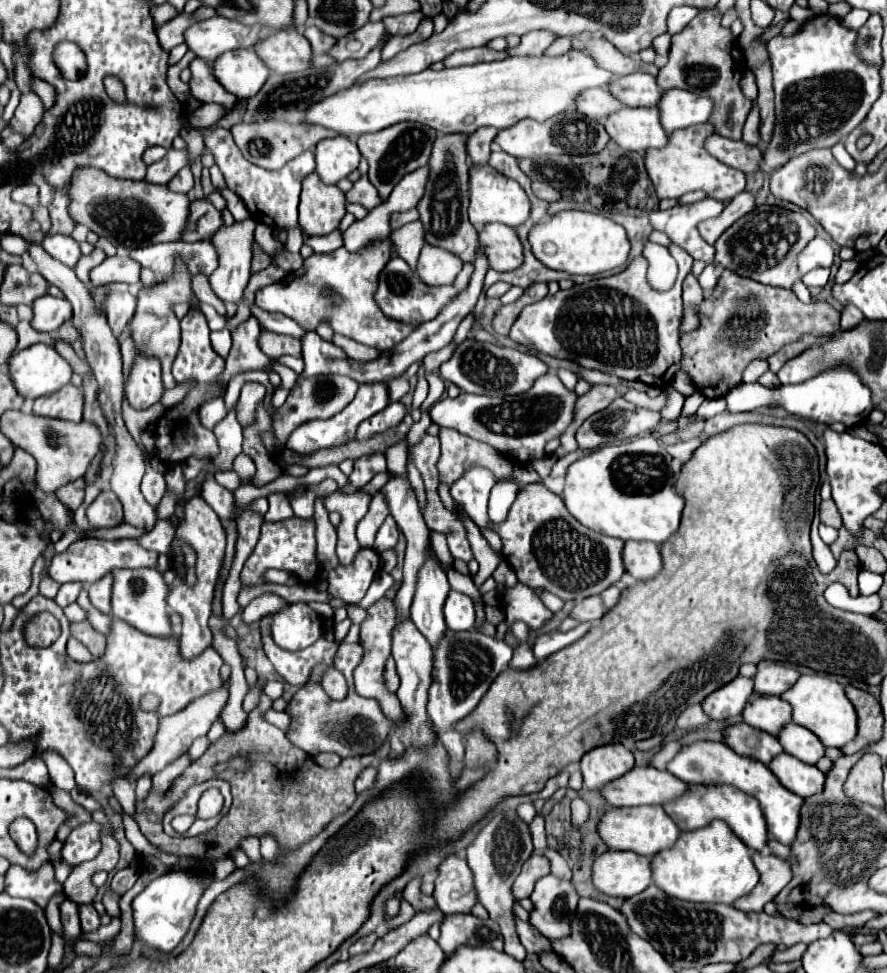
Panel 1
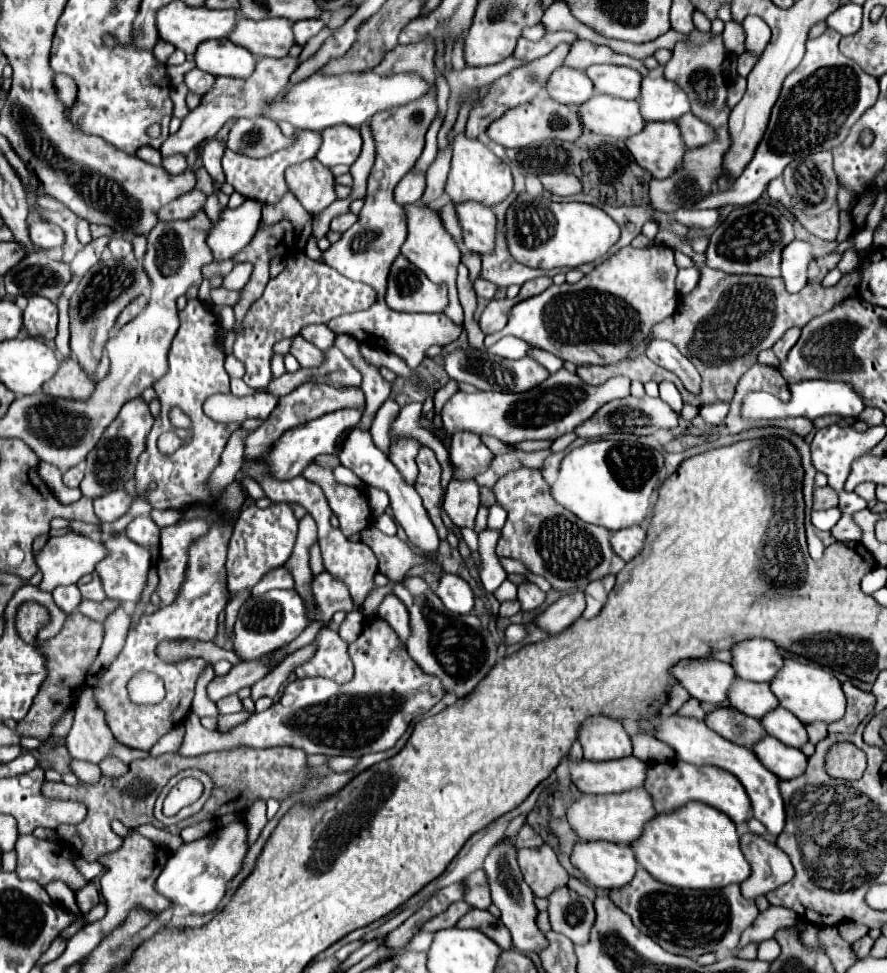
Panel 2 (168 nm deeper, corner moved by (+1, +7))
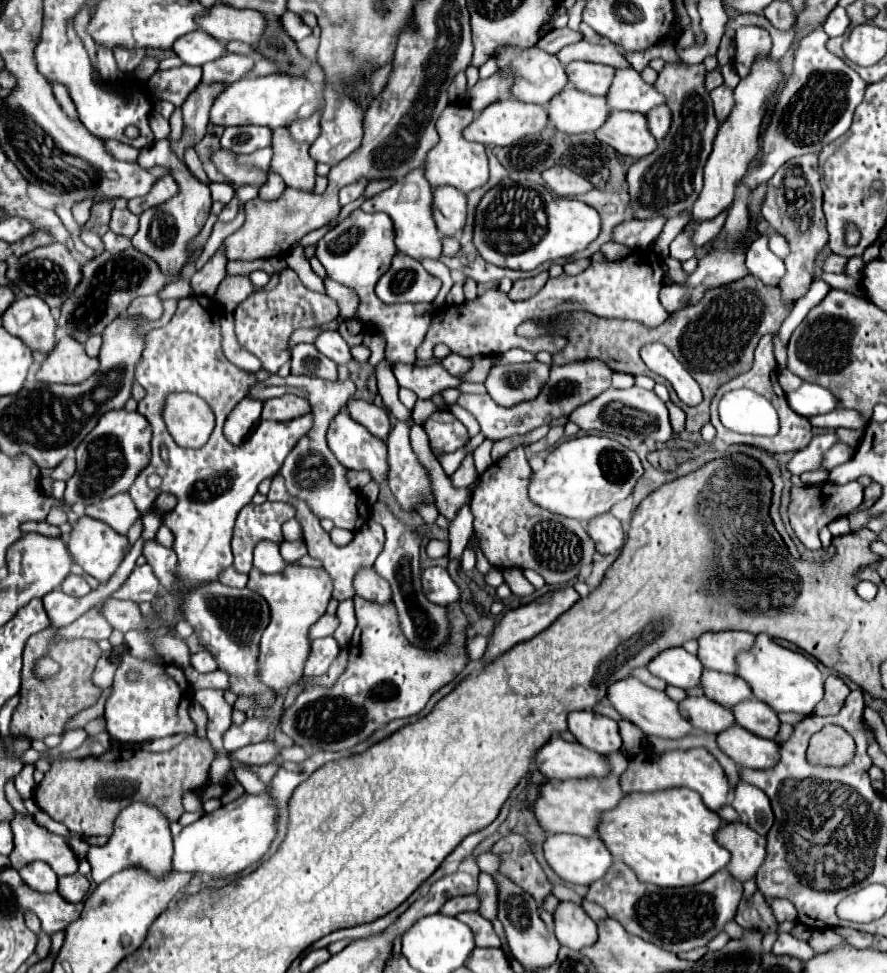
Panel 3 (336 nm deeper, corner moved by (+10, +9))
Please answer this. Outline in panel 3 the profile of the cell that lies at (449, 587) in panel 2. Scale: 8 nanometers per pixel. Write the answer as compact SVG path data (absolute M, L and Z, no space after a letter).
M432 566L422 572L422 590L430 602L440 606L460 600L458 586L454 584L446 568L440 568L440 566Z

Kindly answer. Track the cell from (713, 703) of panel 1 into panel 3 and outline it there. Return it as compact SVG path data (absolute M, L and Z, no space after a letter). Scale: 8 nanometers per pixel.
M668 648L660 652L652 662L648 664L648 670L662 678L666 684L678 686L678 688L694 688L700 686L700 676L704 666L700 664L698 656L686 652L680 648Z

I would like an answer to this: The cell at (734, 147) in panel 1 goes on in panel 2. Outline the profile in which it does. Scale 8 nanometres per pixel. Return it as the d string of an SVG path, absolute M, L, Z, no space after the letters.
M687 114L687 116L681 116L677 120L679 128L681 128L681 134L683 134L683 140L689 148L701 148L709 142L715 140L715 132L709 124L697 120L697 116L693 114Z

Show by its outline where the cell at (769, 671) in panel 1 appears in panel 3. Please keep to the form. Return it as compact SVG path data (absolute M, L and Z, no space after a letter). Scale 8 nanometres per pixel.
M704 632L698 638L698 658L704 668L736 674L736 654L748 650L752 642L748 632Z

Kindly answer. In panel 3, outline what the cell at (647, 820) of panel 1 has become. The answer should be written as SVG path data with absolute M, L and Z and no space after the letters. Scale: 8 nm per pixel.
M618 750L616 754L608 754L606 756L612 762L612 774L608 778L584 778L584 782L552 782L546 780L540 786L538 798L534 802L534 814L536 820L540 822L540 826L548 832L548 834L558 834L558 832L566 832L566 834L576 834L576 836L594 836L596 834L596 824L598 818L604 810L614 808L620 798L624 796L620 792L620 774L628 768L628 756Z

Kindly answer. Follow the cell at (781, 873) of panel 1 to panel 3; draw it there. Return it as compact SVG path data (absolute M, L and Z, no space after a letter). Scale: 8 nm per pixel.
M740 820L724 822L716 832L716 842L724 846L732 858L728 870L740 882L756 876L760 864L766 858L766 838L756 834L750 826L744 826Z

